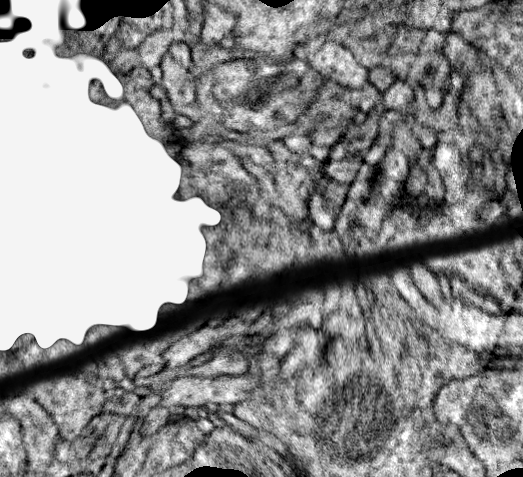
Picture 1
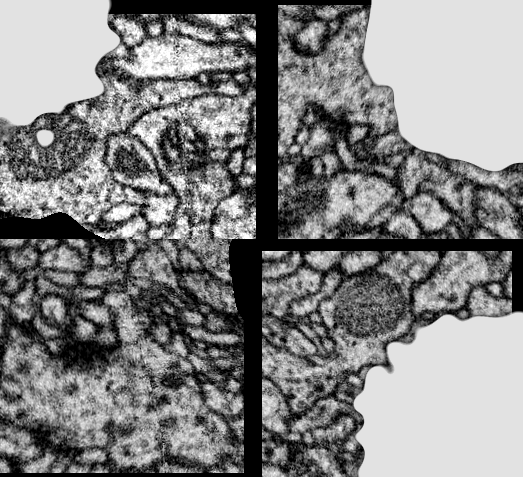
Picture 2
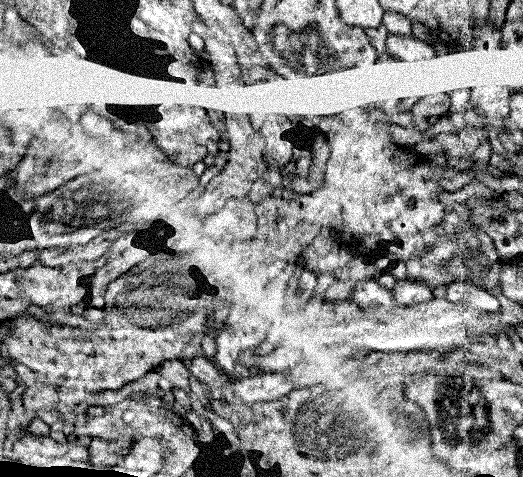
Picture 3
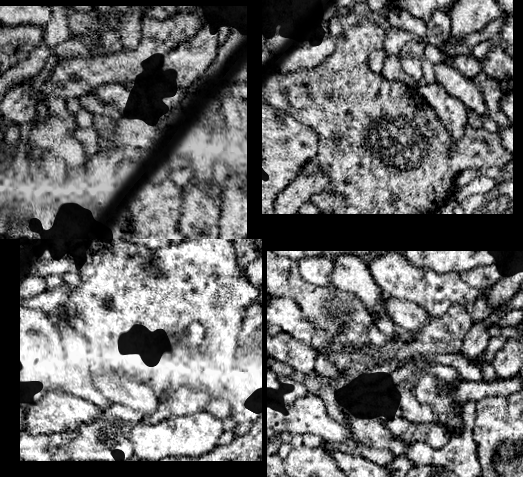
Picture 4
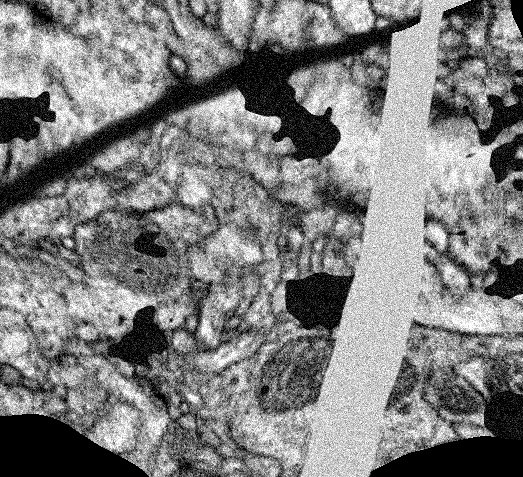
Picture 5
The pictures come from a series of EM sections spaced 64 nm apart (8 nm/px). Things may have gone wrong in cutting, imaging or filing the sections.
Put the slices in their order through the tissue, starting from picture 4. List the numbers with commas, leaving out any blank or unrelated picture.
4, 1, 2, 5, 3

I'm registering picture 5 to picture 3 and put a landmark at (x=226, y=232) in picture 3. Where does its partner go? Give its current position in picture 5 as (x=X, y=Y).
(x=205, y=203)

